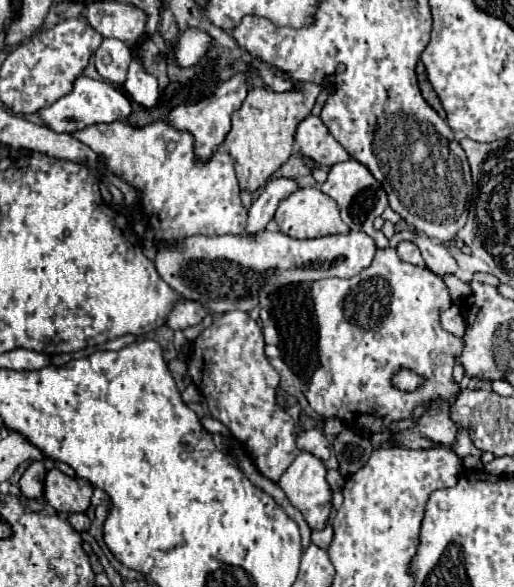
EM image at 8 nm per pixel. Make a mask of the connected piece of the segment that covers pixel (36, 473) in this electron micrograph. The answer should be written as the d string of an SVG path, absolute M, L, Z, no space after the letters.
M32 461L30 467L24 471L18 487L22 495L28 499L42 499L44 497L44 477L46 477L46 465L42 461Z

